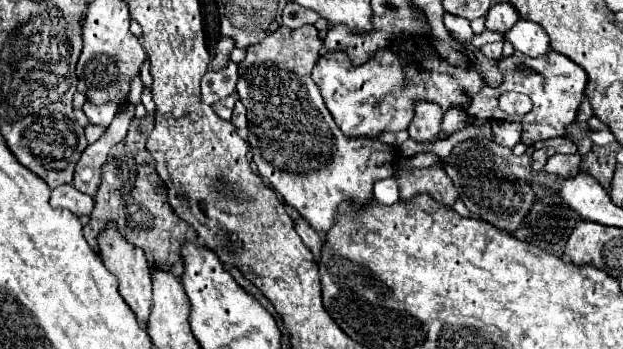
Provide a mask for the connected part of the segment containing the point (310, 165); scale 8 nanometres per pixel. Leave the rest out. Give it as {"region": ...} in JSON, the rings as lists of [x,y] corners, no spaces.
{"region":[[[285,26],[277,28],[259,44],[249,46],[245,58],[237,64],[239,66],[237,94],[247,108],[247,120],[249,120],[247,140],[259,176],[265,178],[273,186],[273,190],[283,196],[285,204],[293,206],[319,234],[325,234],[335,222],[335,212],[341,200],[353,200],[355,206],[373,200],[373,184],[375,180],[383,180],[393,174],[397,152],[393,146],[387,146],[377,138],[369,136],[347,138],[341,132],[331,112],[323,104],[317,84],[311,80],[311,72],[315,62],[319,60],[319,52],[321,52],[321,40],[317,38],[317,30],[313,26],[303,26],[297,30]]]}

